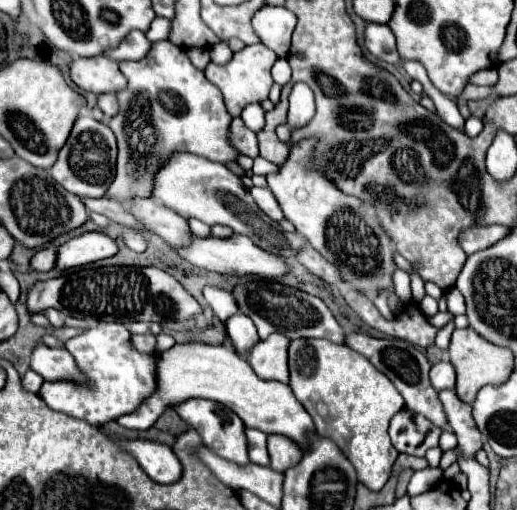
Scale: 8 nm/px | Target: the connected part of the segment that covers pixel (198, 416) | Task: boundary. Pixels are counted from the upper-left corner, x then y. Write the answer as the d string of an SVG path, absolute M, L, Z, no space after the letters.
M186 400L180 406L174 406L176 412L180 414L180 418L184 418L194 430L198 430L198 434L202 436L206 448L210 448L214 454L218 454L224 460L230 460L238 465L246 465L250 462L248 458L248 440L246 440L246 426L244 422L226 406L210 402L210 400Z

